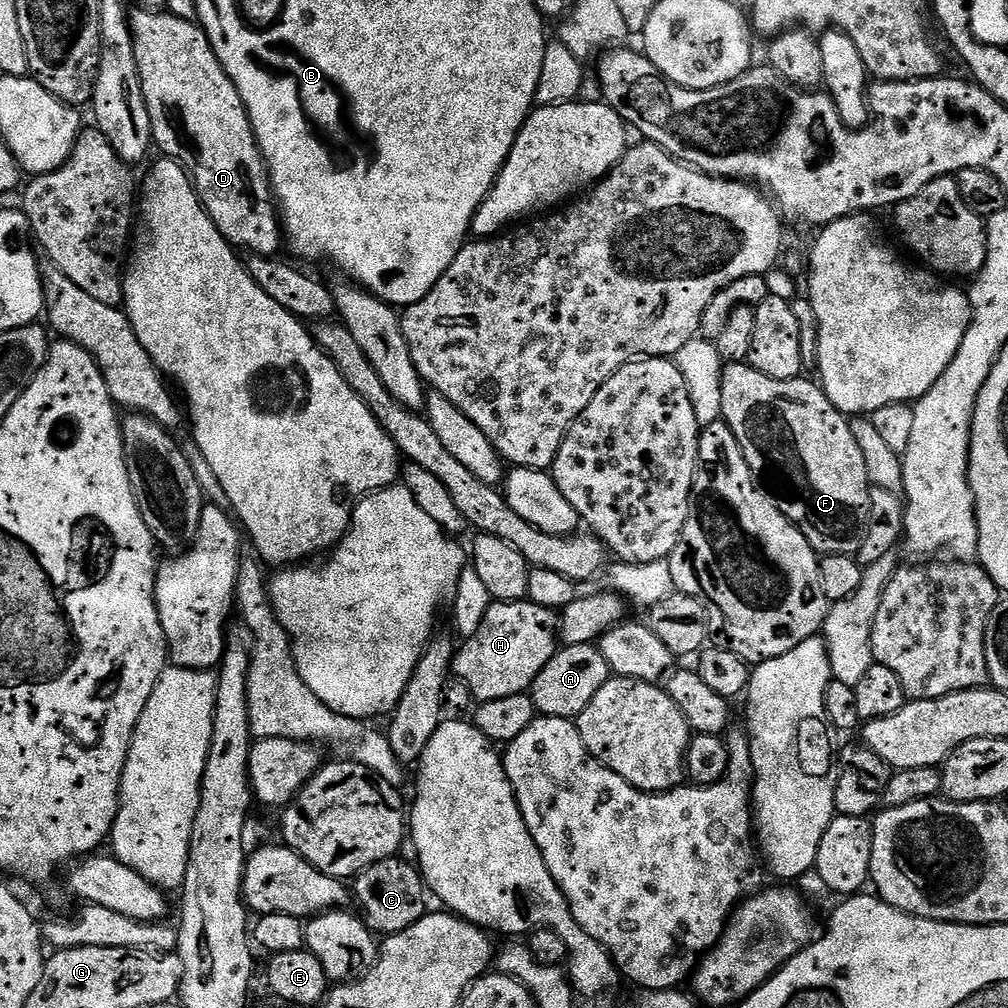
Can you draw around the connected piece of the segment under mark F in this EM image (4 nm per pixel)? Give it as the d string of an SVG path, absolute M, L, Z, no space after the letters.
M745 362L743 364L725 364L722 374L722 419L734 430L734 438L738 438L738 446L742 446L746 462L750 470L761 481L777 480L776 488L780 492L771 493L772 501L782 510L782 514L794 525L807 540L812 543L817 553L825 556L856 556L862 546L862 538L868 521L868 490L869 482L866 474L866 462L862 459L862 450L858 450L858 442L854 442L854 434L849 417L840 412L830 402L819 383L797 378L794 380L775 380Z

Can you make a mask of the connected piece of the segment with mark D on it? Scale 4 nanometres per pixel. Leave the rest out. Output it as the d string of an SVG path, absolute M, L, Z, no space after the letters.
M137 7L135 11L131 13L130 23L132 25L134 58L138 66L142 94L146 98L146 110L150 114L150 126L152 127L152 138L155 147L157 149L160 147L161 150L164 151L161 153L163 153L167 159L175 160L176 163L184 167L185 172L188 173L188 177L192 180L192 187L196 189L196 197L200 199L200 205L208 211L208 216L214 222L214 226L221 232L229 244L235 246L237 249L245 248L245 253L253 256L275 257L277 253L279 253L276 251L279 250L280 244L282 248L286 237L280 222L278 205L268 183L268 170L264 166L264 155L260 152L260 147L256 145L256 135L252 129L252 123L248 117L246 106L242 102L242 98L238 94L234 82L230 82L226 70L222 70L222 66L210 46L208 35L205 34L199 23L190 20L179 20L177 16L172 15L172 13L167 10L149 10L147 8Z

